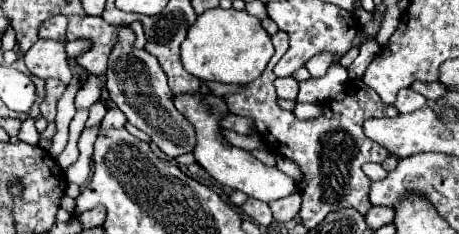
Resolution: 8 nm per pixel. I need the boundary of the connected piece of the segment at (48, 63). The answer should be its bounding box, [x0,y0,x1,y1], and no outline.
[25,40,73,84]

